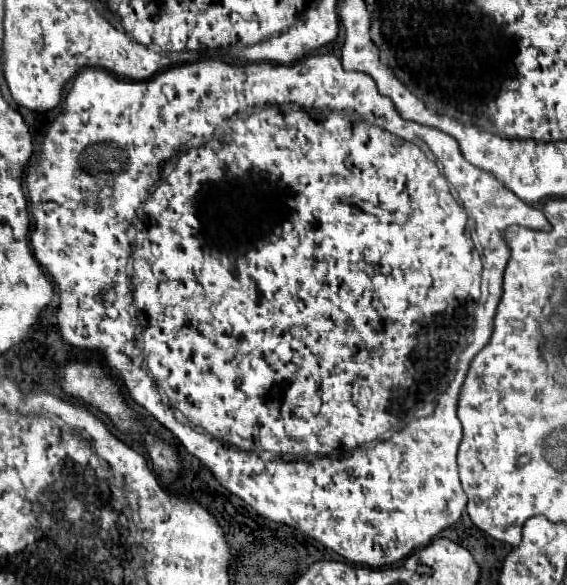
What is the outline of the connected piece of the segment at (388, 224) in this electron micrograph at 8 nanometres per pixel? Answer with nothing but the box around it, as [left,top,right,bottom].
[25,53,551,567]

